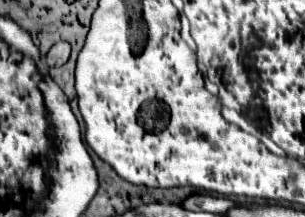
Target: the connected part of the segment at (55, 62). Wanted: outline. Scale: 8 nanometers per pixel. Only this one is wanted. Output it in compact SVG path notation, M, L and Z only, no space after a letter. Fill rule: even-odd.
M58 41L58 43L48 51L48 55L46 55L48 65L50 65L50 67L64 65L64 63L68 61L68 57L70 57L70 51L72 51L72 47L70 47L68 41Z

